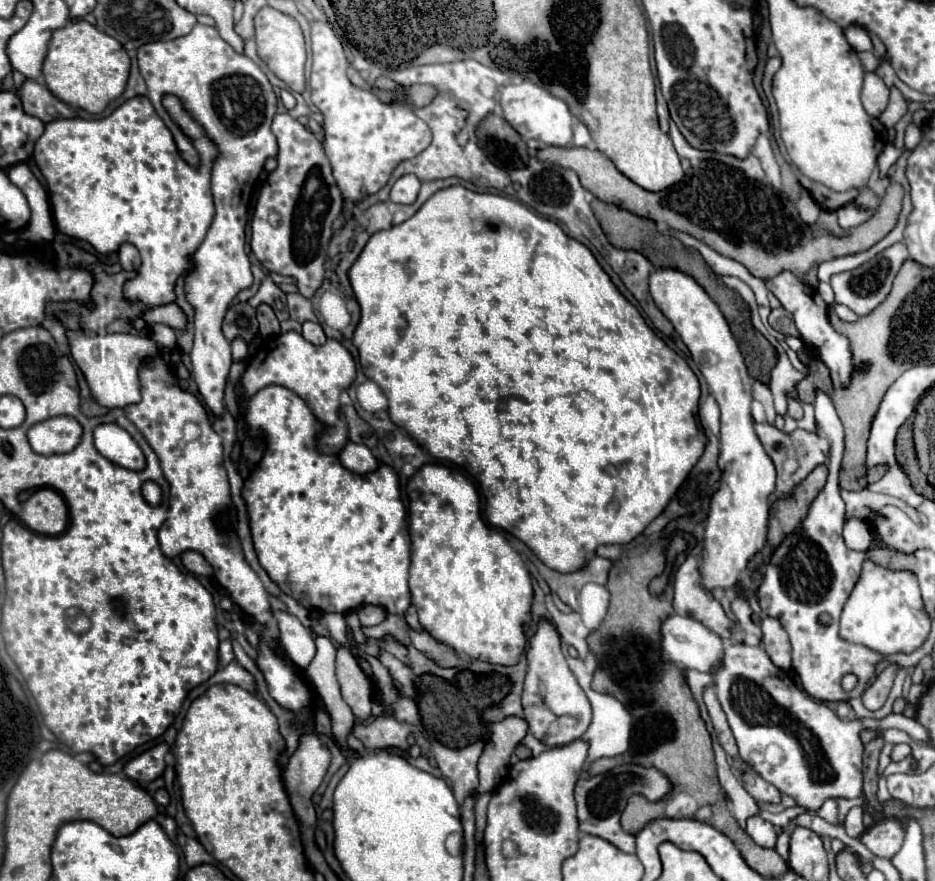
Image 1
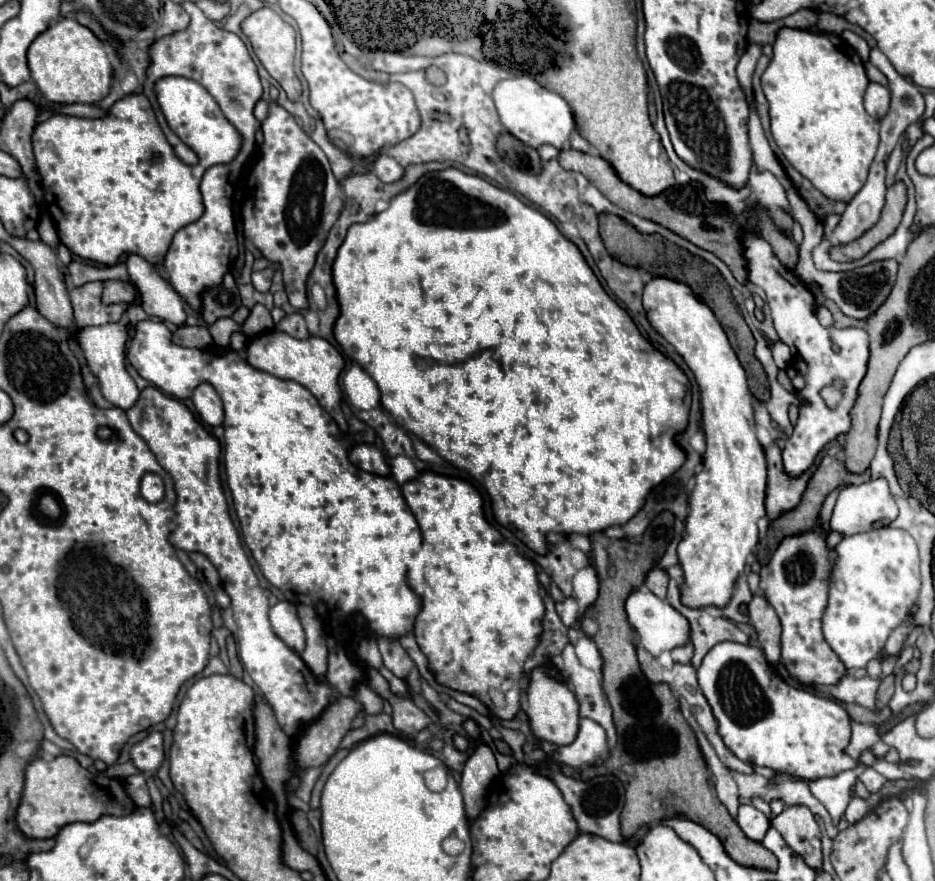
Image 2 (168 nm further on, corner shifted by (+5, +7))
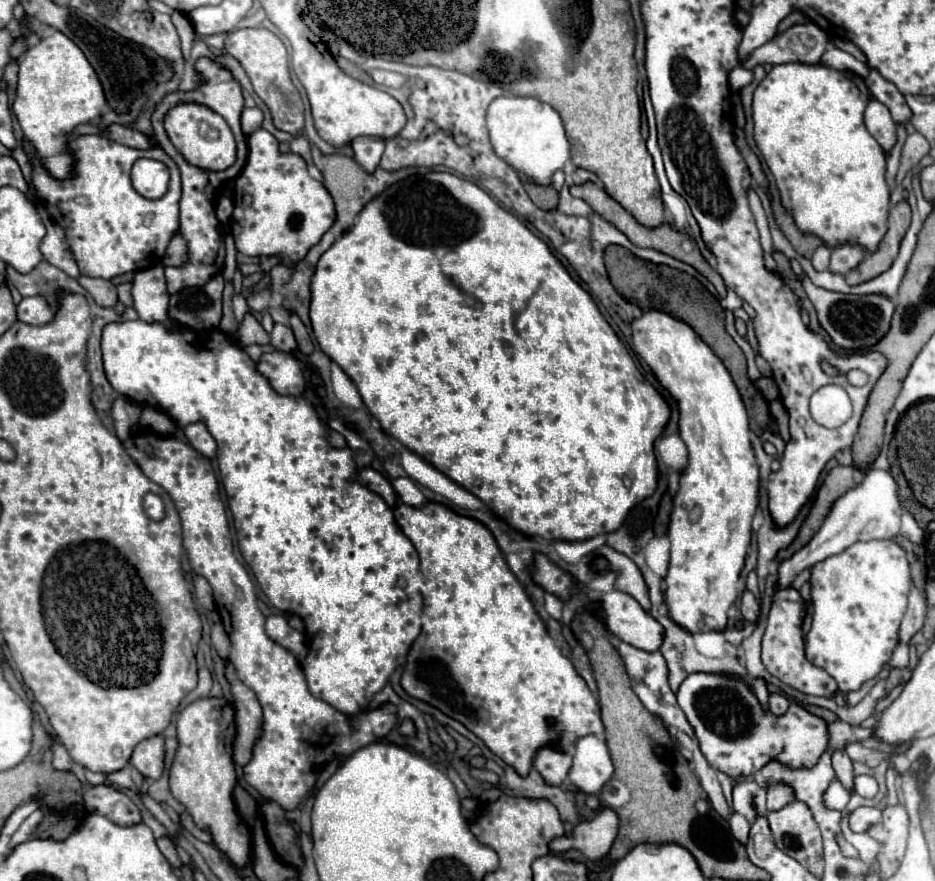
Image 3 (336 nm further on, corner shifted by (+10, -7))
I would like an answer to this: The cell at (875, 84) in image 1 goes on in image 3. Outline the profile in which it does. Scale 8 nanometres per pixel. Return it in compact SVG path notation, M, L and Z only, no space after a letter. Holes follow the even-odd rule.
M871 100L865 110L865 126L869 134L879 142L879 146L889 154L897 142L897 124L891 118L889 108L877 100Z

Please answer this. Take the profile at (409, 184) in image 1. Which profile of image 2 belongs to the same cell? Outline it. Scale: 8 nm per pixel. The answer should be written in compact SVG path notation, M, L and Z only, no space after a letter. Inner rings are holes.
M380 154L372 166L374 174L384 182L384 184L392 184L392 182L398 182L402 178L402 172L404 168L394 160L390 158L388 154Z

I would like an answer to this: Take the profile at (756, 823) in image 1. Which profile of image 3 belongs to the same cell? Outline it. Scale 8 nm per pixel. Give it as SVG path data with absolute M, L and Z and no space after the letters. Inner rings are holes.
M735 812L735 814L729 818L729 826L731 826L731 834L733 834L741 844L747 844L749 828L751 828L751 824L747 822L747 818Z

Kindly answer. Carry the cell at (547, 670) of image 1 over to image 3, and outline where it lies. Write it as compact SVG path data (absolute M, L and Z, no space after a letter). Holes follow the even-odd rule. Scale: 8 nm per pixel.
M541 748L535 756L533 766L543 776L545 784L561 786L567 782L567 774L571 768L571 754L559 752L557 748Z

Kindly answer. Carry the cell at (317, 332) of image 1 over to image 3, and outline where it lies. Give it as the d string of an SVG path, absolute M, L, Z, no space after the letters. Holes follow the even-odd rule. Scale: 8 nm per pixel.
M275 324L273 332L271 332L271 346L275 346L281 352L293 352L297 348L297 342L295 342L291 328L283 326L283 324Z

